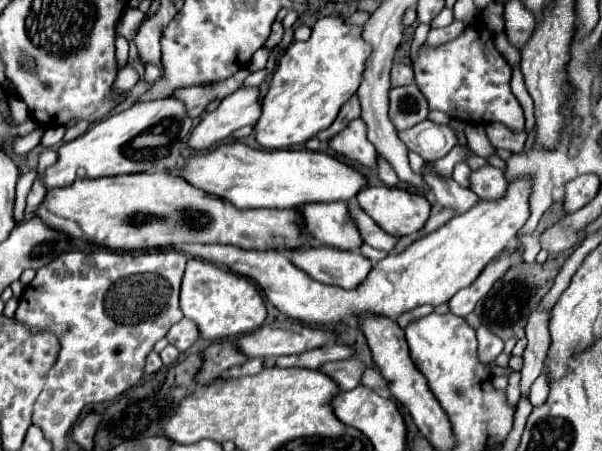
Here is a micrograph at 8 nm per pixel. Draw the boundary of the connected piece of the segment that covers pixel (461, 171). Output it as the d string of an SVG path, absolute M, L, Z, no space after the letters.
M466 162L459 163L456 165L453 171L453 179L459 183L461 186L469 188L469 175L471 174L471 169Z

